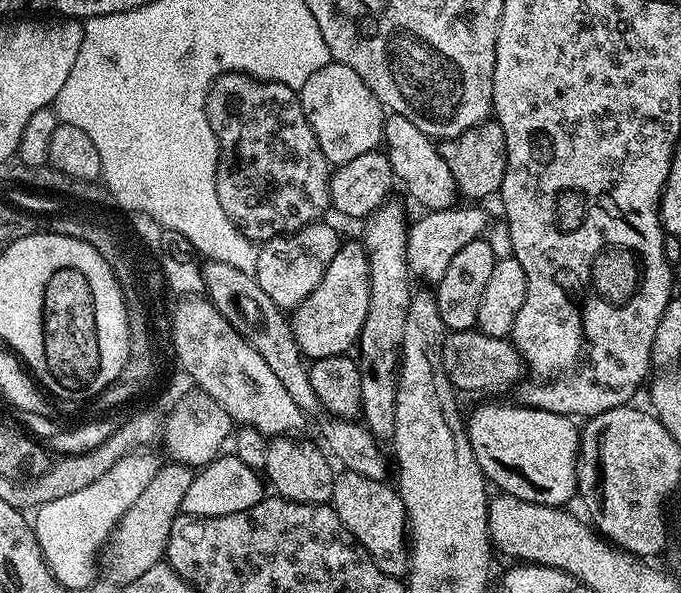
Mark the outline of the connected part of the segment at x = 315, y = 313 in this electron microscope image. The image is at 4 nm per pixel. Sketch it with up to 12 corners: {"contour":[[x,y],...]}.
{"contour":[[341,243],[290,316],[305,358],[357,347],[370,310],[368,251]]}

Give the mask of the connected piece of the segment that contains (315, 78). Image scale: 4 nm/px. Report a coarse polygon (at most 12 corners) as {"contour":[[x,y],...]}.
{"contour":[[350,66],[298,89],[329,165],[381,147],[386,109]]}

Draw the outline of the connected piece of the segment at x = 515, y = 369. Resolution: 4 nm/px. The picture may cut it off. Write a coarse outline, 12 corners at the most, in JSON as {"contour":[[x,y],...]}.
{"contour":[[447,333],[444,369],[461,393],[519,385],[511,339]]}

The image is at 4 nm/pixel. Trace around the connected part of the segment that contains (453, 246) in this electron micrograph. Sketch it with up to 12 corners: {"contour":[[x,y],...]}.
{"contour":[[480,206],[423,213],[408,229],[413,277],[438,282],[488,232]]}

